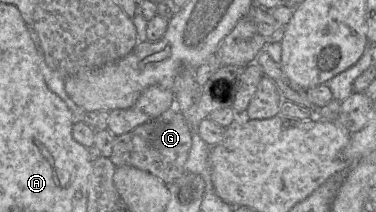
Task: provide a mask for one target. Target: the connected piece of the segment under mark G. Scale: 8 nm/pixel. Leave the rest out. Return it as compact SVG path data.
M174 107L159 118L116 136L109 158L116 167L132 166L153 174L165 184L171 184L185 172L185 163L192 145L192 132L183 113Z

